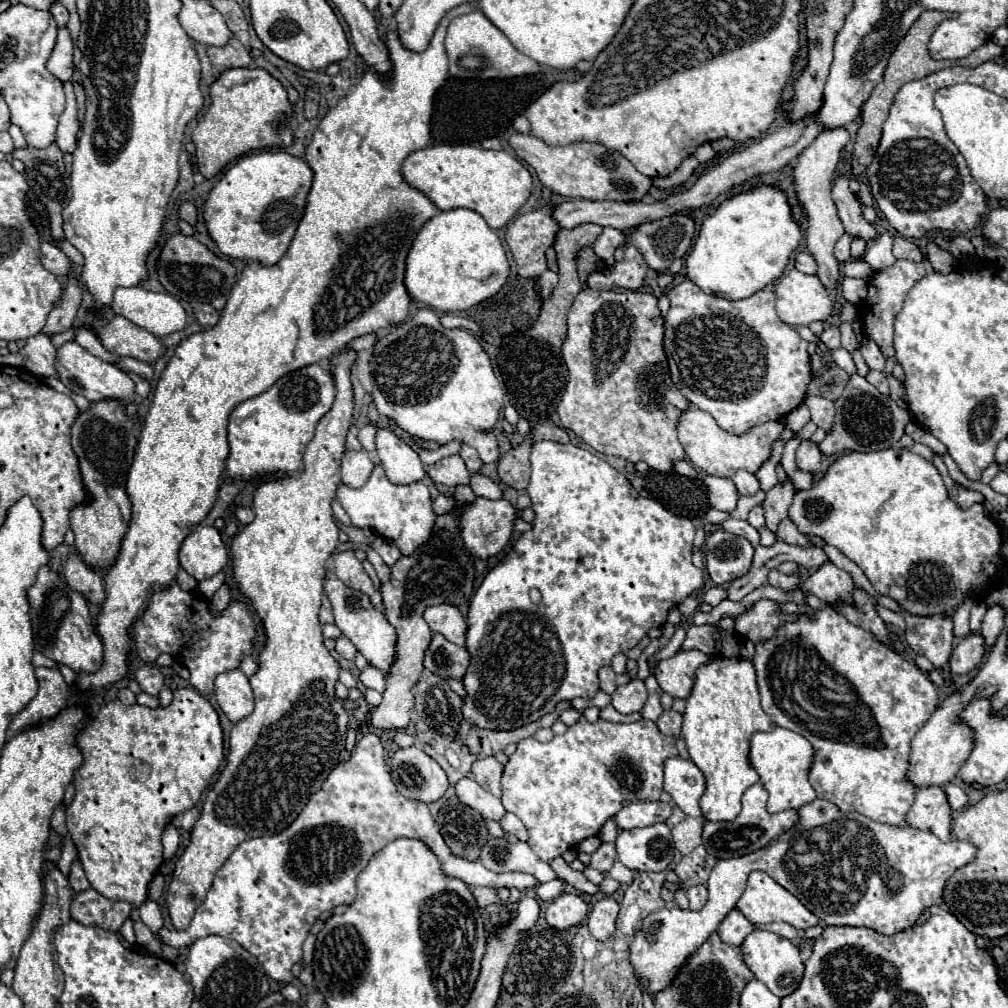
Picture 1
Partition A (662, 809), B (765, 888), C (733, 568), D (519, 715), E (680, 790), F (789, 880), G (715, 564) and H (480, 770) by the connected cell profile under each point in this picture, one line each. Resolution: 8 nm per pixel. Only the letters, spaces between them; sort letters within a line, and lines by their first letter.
A
B
C G
D
E
F
H

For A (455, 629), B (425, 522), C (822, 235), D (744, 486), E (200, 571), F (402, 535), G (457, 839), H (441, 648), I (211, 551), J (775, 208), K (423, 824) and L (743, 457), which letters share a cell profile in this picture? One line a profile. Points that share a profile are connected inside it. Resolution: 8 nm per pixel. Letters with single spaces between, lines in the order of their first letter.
A
B F
C
D
E I
G
H
J
K
L

